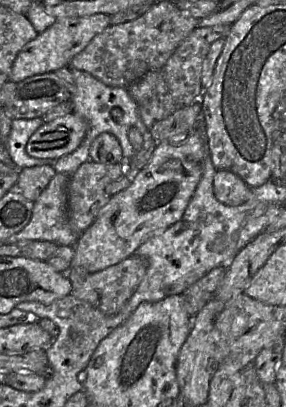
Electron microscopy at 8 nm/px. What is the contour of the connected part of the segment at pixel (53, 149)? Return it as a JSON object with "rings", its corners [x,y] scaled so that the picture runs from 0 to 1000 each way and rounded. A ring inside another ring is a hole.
{"rings":[[[248,275],[136,312],[101,339],[91,373],[115,388],[199,393],[283,354],[301,319],[301,297]]]}

